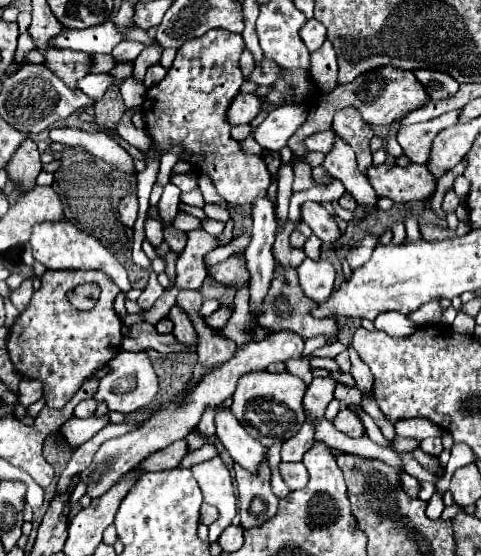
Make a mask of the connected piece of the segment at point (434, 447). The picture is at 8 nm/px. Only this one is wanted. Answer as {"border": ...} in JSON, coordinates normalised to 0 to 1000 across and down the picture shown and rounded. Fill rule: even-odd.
{"border":[[[884,788],[884,791],[875,795],[875,809],[879,809],[884,817],[892,817],[892,820],[913,820],[917,809],[921,809],[917,788]]]}

